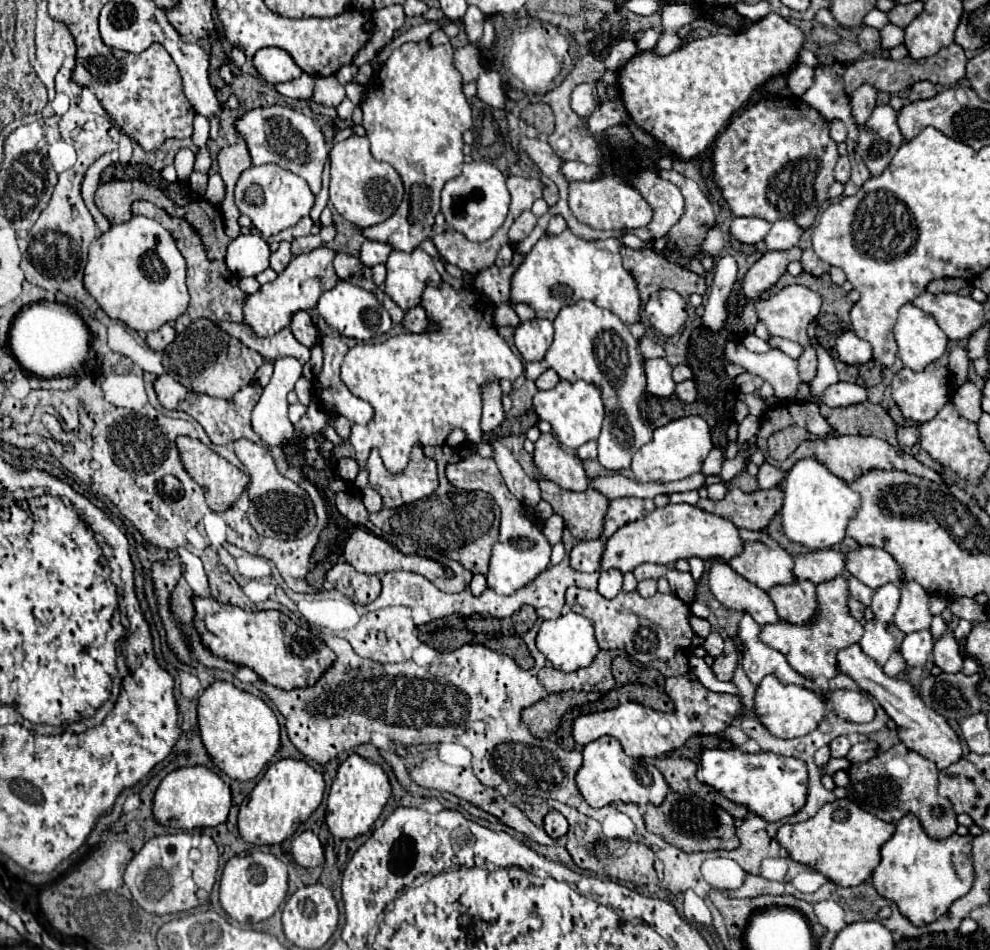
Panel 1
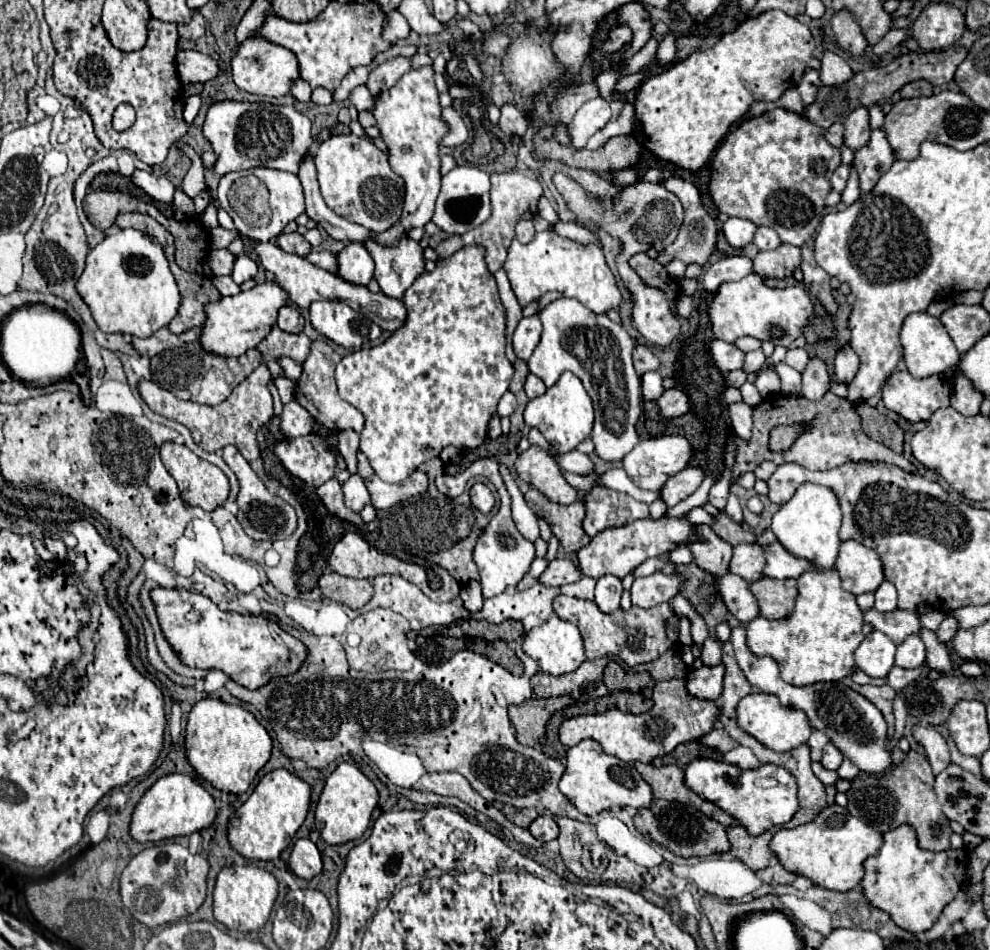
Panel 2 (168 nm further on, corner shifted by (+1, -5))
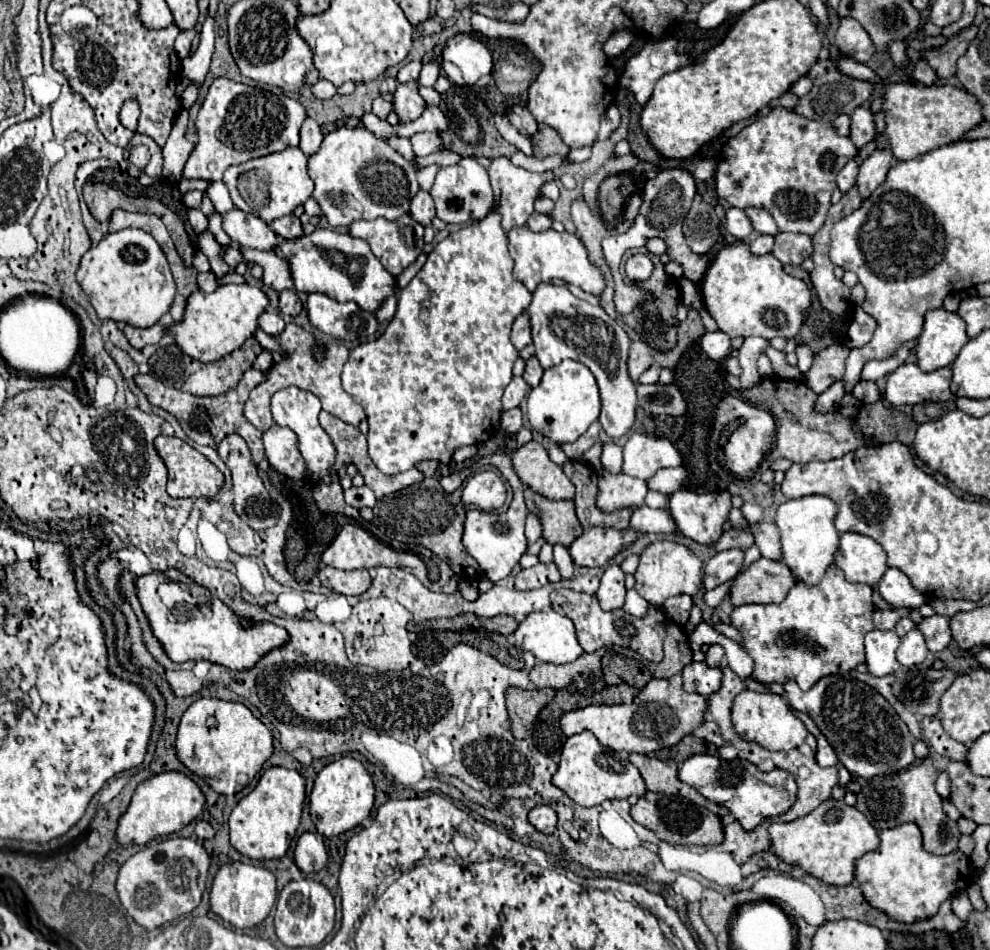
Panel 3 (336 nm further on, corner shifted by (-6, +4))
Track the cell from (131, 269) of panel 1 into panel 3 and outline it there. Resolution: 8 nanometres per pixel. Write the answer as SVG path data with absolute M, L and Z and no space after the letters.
M124 228L106 234L82 256L76 280L86 292L98 318L126 322L136 328L154 326L170 310L176 294L176 284L164 252L152 236L138 228Z

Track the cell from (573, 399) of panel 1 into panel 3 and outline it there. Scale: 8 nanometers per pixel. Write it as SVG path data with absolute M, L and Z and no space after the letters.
M562 360L558 366L546 368L540 384L528 394L528 420L532 430L546 436L550 442L564 444L582 436L600 414L600 394L594 374L576 360Z

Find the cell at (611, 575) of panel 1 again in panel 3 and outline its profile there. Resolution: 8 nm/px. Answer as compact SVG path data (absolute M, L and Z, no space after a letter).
M608 566L602 574L600 580L600 588L596 592L596 598L600 602L602 610L616 610L622 608L624 604L624 596L626 596L626 588L624 588L624 572L620 570L620 566Z

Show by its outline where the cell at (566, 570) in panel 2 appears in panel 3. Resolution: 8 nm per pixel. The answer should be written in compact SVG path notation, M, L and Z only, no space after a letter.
M550 562L550 564L536 564L532 568L520 570L514 580L514 586L518 590L536 590L536 588L542 588L546 582L560 582L560 580L562 576L556 564Z

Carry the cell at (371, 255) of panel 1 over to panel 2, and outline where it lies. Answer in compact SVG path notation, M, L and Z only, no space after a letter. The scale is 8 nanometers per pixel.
M349 243L349 247L345 247L339 253L337 275L349 283L367 285L369 279L373 277L373 269L375 269L373 257L369 255L369 251L361 243Z

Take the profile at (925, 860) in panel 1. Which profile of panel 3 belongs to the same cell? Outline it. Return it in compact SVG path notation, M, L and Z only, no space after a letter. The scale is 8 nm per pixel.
M908 822L880 832L880 846L856 860L854 878L872 908L896 922L916 922L934 916L944 900L972 884L972 864L960 850L948 856L932 856L922 848L920 828Z

